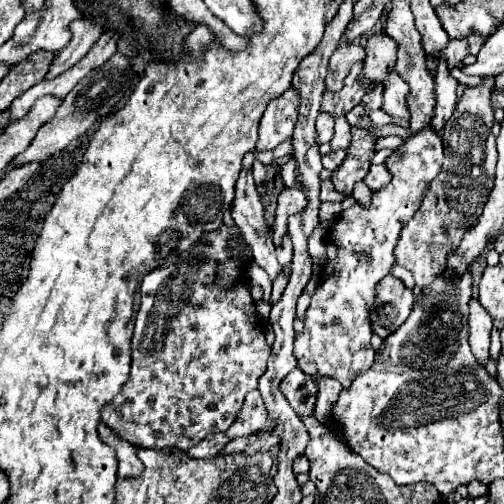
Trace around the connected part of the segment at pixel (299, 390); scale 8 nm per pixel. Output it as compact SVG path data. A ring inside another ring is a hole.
M294 368L280 384L282 394L290 402L290 406L298 412L298 416L310 416L314 412L318 386L306 376L300 374L298 368Z

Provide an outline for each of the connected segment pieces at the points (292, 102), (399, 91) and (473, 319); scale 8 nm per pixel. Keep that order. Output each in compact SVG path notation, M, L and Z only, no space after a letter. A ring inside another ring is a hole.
M294 88L286 90L282 96L274 98L262 114L256 152L274 150L282 140L290 138L294 132L298 116L298 94Z
M392 70L392 74L388 74L388 80L384 80L384 106L382 110L386 114L390 114L392 118L408 118L408 106L406 106L406 96L408 96L410 88L406 80L400 80L400 74L396 70Z
M476 298L470 300L470 346L472 346L472 354L476 356L476 360L480 364L486 364L490 358L490 332L492 332L492 316L488 316L488 312L480 306L480 302Z

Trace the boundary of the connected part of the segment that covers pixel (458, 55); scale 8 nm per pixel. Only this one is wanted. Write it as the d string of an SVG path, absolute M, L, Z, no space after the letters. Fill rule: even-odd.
M448 40L446 48L442 48L440 56L446 60L448 70L452 70L454 66L458 66L462 62L462 58L468 56L468 42L466 40Z

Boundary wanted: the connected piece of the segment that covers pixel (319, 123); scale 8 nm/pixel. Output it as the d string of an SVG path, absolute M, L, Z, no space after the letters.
M320 112L318 120L316 120L315 128L316 132L318 132L318 143L329 143L332 140L332 136L334 136L334 118L324 116Z

